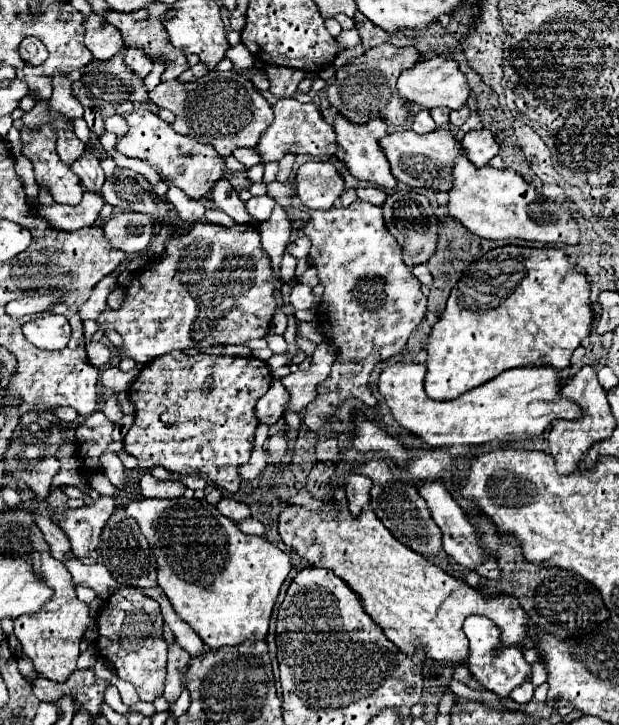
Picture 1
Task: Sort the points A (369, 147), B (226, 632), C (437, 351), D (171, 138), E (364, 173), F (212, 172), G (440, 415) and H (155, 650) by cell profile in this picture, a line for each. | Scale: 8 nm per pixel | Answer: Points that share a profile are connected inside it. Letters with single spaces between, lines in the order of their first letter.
A E
B
C
D F
G
H

